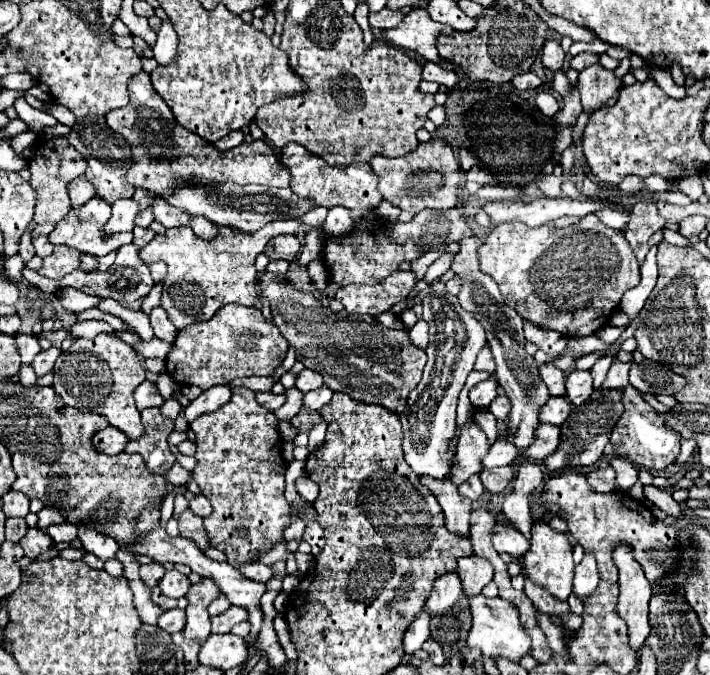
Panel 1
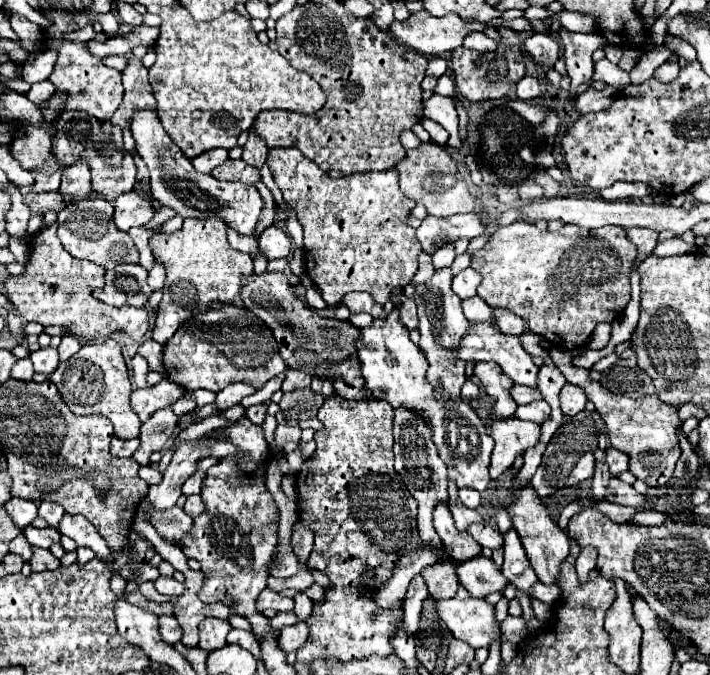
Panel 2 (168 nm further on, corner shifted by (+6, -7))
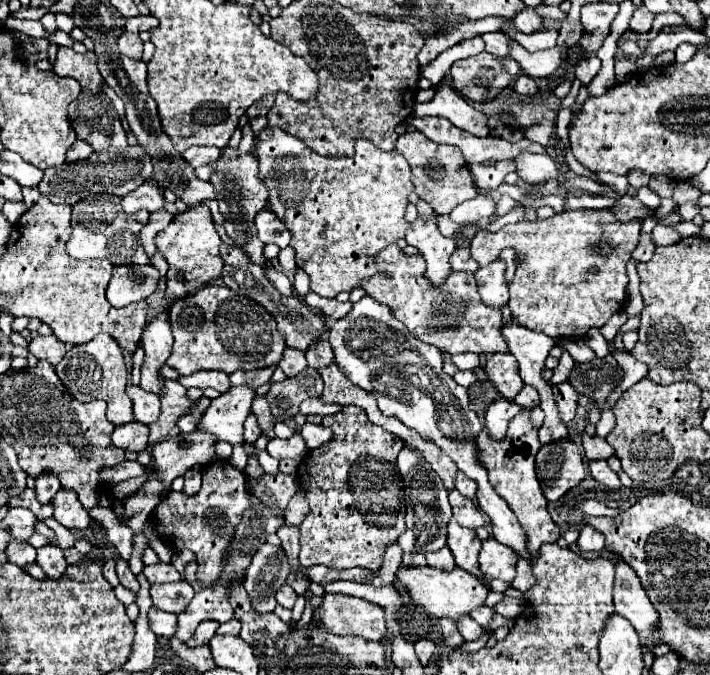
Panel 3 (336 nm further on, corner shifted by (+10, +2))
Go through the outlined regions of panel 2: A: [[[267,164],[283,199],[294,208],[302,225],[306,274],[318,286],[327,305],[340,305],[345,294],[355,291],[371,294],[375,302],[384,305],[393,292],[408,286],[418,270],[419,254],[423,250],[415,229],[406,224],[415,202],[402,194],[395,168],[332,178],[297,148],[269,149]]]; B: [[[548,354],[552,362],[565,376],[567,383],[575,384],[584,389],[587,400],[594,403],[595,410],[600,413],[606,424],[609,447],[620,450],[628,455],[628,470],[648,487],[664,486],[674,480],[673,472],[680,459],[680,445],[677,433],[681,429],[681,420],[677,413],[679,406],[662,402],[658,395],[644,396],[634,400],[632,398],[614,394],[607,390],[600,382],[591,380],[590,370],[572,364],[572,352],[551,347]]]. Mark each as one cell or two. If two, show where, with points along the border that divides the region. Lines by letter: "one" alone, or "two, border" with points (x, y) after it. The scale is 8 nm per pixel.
A: one
B: one

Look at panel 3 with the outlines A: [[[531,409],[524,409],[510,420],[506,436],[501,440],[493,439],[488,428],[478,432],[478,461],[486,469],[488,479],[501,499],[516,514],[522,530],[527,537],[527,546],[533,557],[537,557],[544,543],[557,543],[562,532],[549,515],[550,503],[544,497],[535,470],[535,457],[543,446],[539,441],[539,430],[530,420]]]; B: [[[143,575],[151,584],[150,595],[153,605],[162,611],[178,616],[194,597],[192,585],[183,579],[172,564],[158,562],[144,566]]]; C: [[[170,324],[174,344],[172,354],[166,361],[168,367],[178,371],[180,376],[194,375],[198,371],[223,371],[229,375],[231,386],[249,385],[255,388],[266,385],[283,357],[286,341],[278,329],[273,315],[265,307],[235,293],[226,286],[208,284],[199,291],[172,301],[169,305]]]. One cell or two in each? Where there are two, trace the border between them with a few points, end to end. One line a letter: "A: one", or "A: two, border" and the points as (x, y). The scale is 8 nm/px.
A: one
B: two, border (182, 579), (166, 582), (151, 585)
C: two, border (276, 364), (251, 370), (234, 370), (229, 375)

